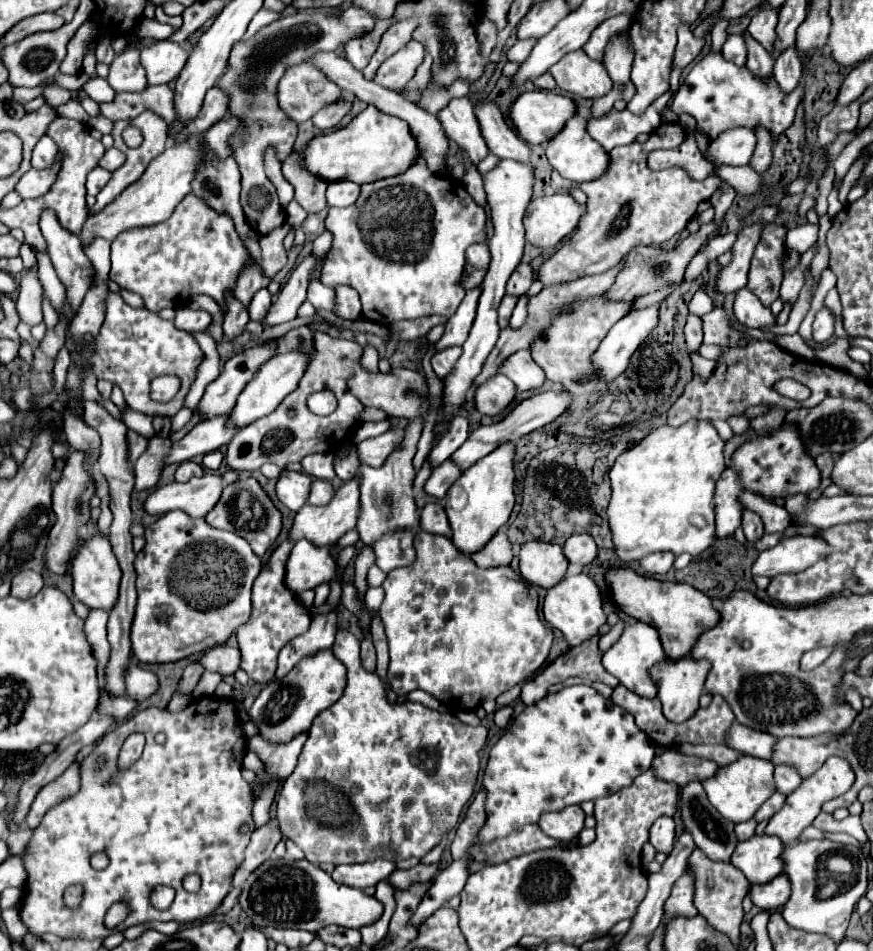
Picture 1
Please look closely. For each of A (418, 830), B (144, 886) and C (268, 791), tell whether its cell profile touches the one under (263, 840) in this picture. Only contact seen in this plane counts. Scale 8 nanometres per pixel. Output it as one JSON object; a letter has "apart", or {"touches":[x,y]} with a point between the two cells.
{"A":{"touches":[278,826]},"B":{"touches":[243,858]},"C":{"touches":[262,825]}}

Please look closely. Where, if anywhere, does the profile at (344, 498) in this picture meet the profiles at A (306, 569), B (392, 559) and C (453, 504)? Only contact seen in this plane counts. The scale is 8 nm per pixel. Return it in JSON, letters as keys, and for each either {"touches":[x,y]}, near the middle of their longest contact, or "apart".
{"A":{"touches":[311,542]},"B":"apart","C":"apart"}

